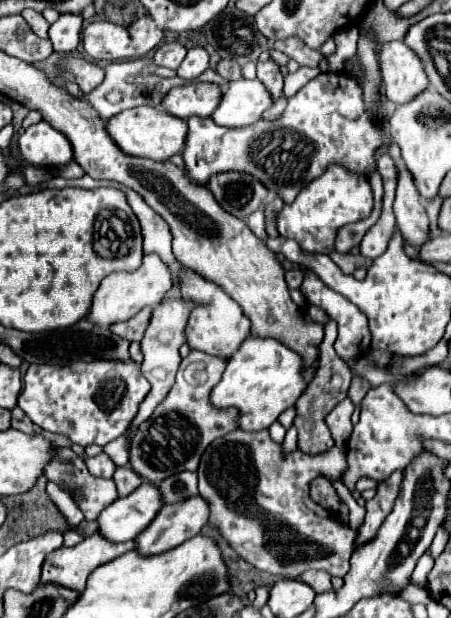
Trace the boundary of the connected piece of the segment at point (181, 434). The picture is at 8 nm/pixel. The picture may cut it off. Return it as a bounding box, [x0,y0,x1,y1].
[130,350,236,484]

